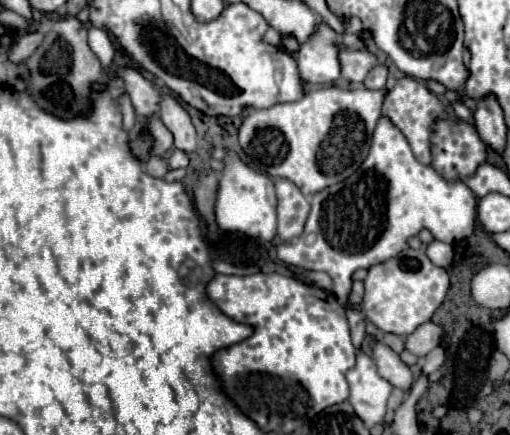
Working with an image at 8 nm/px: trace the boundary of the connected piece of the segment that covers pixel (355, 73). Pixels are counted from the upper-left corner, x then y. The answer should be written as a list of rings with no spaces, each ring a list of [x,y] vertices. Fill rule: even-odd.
[[[340,46],[340,64],[342,64],[342,76],[352,82],[364,82],[368,70],[378,64],[378,60],[368,52],[344,52],[344,46]]]

